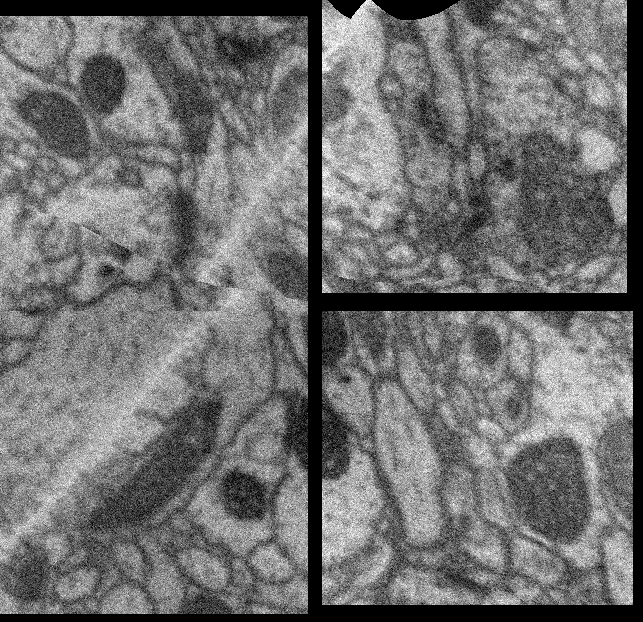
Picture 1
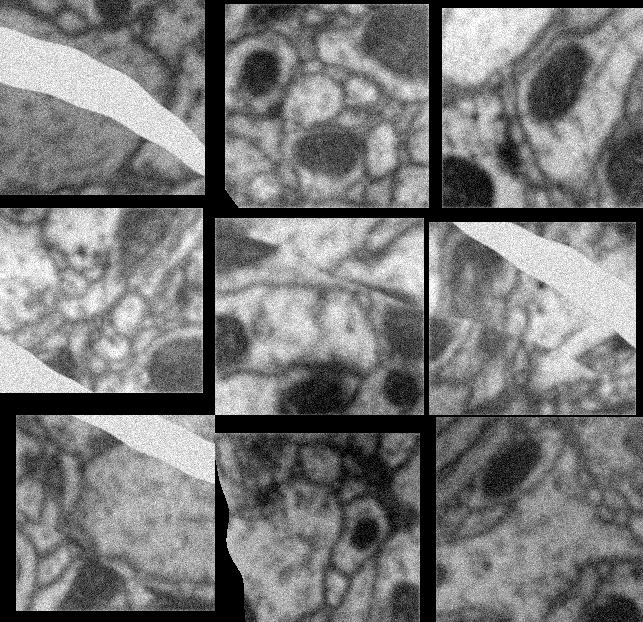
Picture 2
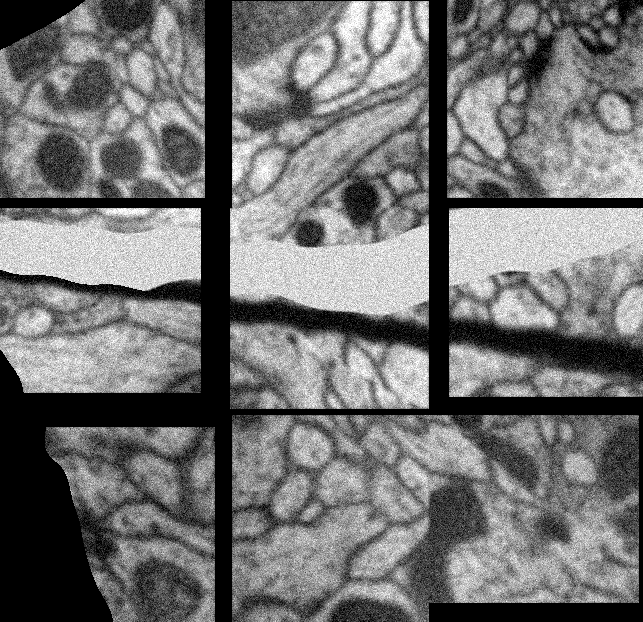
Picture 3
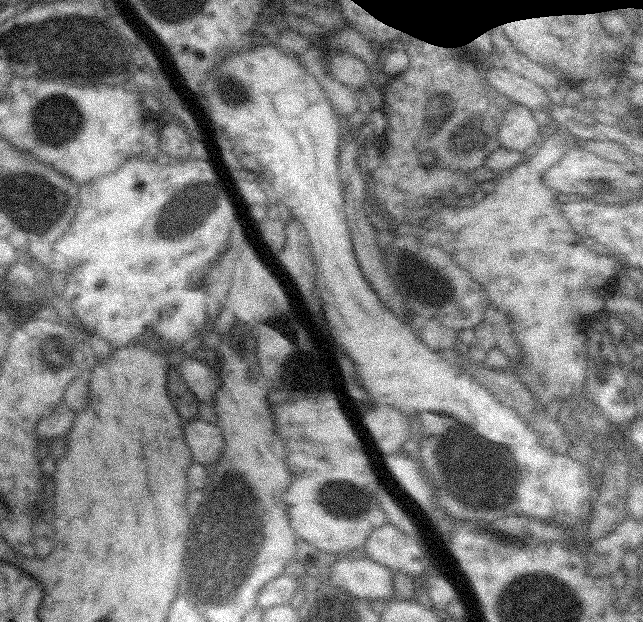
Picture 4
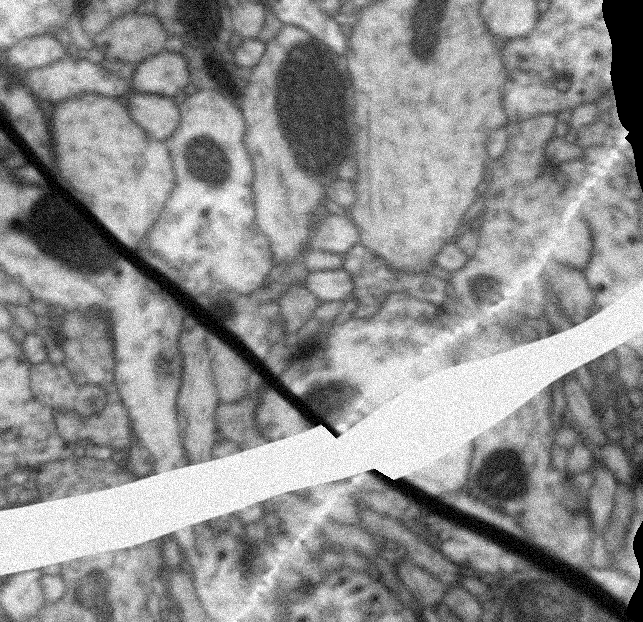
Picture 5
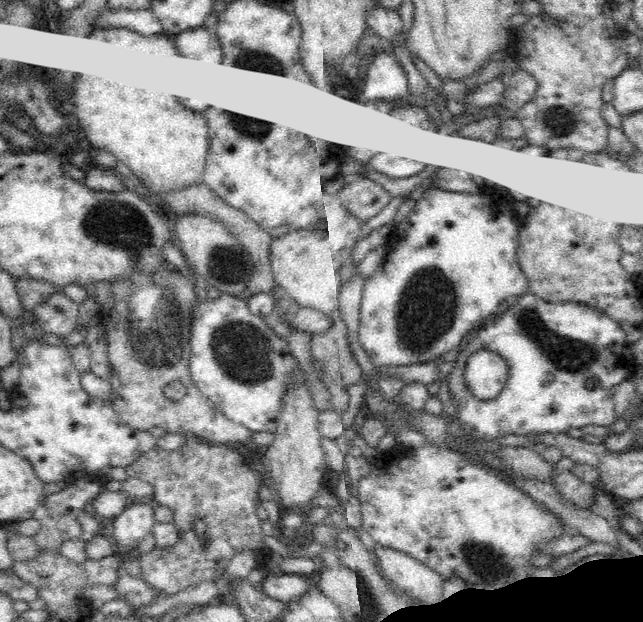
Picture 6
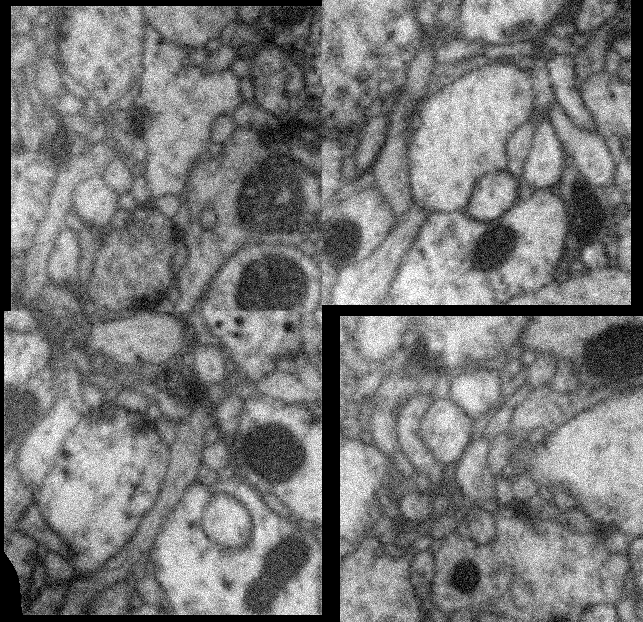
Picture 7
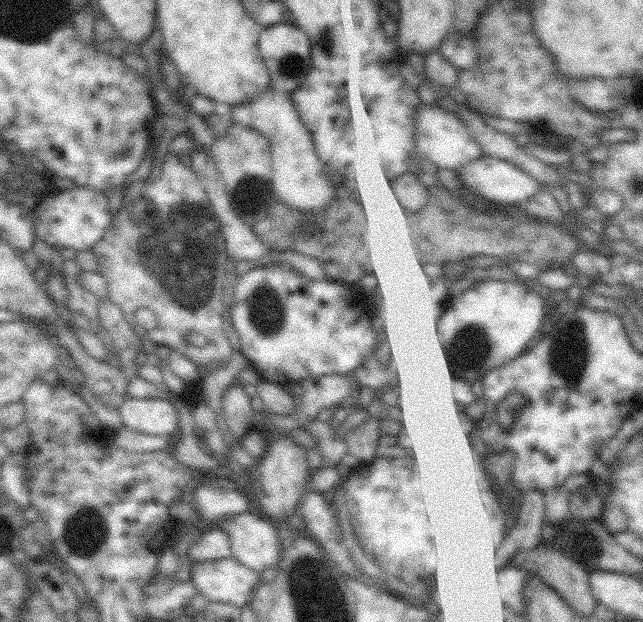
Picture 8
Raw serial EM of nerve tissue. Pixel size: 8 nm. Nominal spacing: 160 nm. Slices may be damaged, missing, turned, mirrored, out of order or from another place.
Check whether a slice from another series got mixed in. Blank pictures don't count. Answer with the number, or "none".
3

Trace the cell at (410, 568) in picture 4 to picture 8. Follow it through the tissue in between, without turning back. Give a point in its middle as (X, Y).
(286, 48)

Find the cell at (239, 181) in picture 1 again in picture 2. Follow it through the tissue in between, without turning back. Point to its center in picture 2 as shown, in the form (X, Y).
(127, 314)

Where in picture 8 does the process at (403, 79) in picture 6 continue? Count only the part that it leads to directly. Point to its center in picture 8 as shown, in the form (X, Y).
(446, 144)

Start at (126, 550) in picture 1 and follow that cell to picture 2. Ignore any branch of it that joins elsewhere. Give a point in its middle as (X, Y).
(363, 92)

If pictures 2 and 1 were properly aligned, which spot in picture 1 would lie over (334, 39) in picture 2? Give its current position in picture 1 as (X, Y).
(78, 576)

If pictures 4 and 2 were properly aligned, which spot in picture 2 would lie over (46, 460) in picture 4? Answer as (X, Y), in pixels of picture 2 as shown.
(20, 2)

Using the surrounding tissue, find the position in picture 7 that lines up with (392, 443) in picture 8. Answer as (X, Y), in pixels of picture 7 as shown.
(182, 438)

